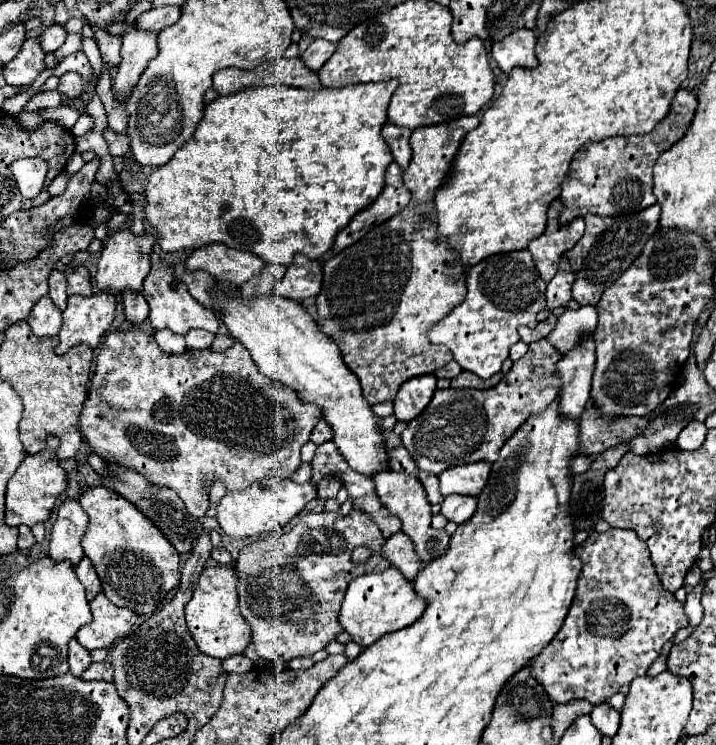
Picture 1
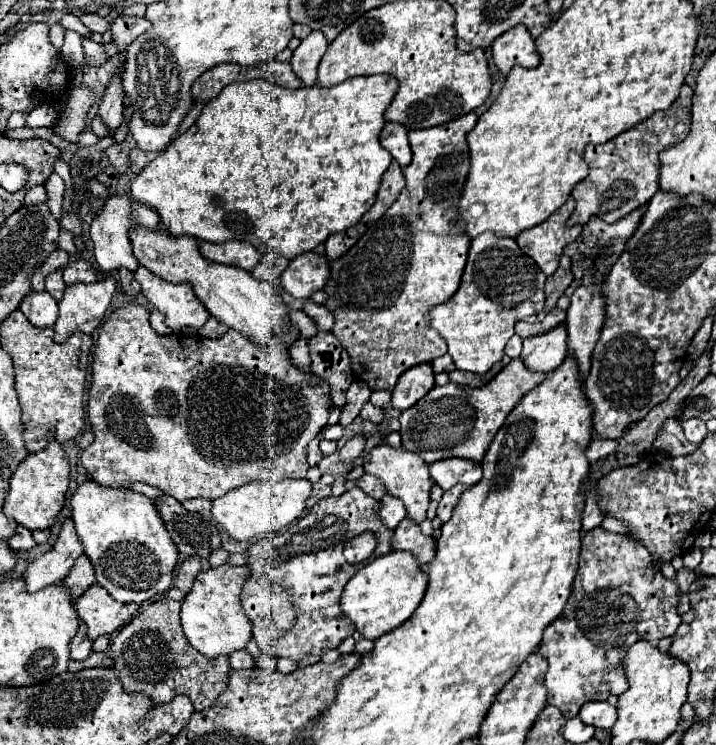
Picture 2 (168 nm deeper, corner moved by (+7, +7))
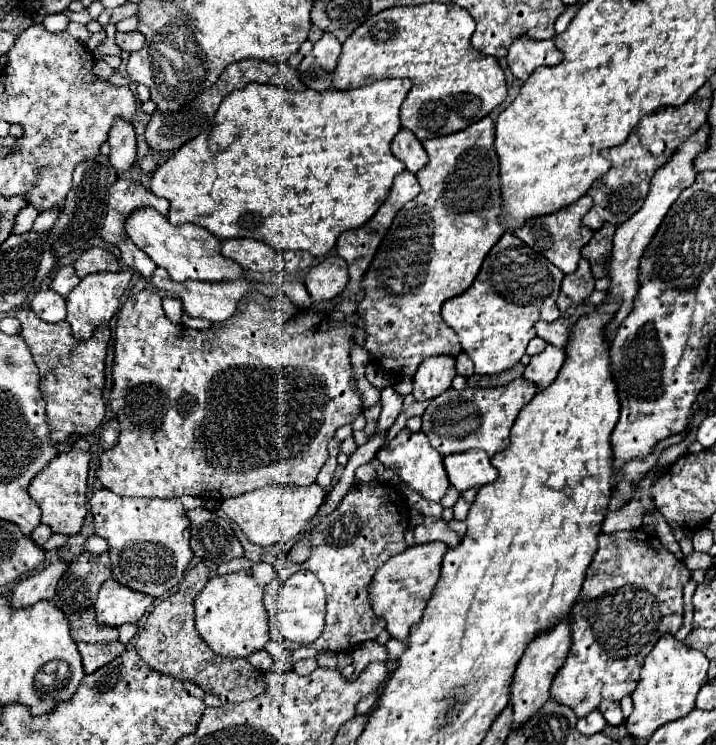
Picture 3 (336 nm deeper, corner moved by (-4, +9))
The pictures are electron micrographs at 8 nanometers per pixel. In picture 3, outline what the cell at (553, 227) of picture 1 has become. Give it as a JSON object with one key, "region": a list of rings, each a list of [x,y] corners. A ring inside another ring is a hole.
{"region":[[[582,196],[580,200],[576,200],[576,204],[570,204],[568,208],[562,208],[560,212],[554,212],[552,216],[540,216],[536,220],[528,220],[528,224],[524,224],[524,228],[518,228],[514,232],[514,236],[518,236],[530,248],[534,248],[542,256],[546,256],[564,274],[572,274],[576,270],[576,266],[578,266],[582,246],[588,244],[588,240],[594,234],[590,228],[584,228],[582,222],[580,222],[582,216],[590,210],[590,206],[592,206],[592,198],[590,196]]]}

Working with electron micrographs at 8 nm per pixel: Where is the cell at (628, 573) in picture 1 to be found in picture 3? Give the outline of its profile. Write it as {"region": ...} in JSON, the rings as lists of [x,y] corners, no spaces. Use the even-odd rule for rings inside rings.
{"region":[[[636,528],[632,538],[624,532],[598,534],[598,552],[588,566],[582,594],[574,602],[570,620],[570,650],[564,666],[552,682],[552,698],[576,712],[578,718],[588,716],[602,700],[622,700],[630,696],[638,684],[640,664],[664,634],[676,634],[684,620],[682,590],[690,580],[690,570],[672,552],[668,552],[654,534]]]}

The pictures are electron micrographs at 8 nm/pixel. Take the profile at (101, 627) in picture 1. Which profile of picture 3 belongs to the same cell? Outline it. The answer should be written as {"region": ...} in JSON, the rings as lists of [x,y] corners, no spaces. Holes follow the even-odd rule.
{"region":[[[110,578],[98,590],[98,596],[94,602],[96,620],[110,628],[138,622],[144,616],[144,612],[152,606],[152,602],[154,600],[150,596],[134,592],[114,582],[114,578]]]}

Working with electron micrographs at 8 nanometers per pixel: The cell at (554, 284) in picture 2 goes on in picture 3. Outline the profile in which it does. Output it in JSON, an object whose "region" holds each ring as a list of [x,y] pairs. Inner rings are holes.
{"region":[[[586,258],[580,260],[576,272],[566,274],[562,280],[560,296],[558,296],[558,308],[564,314],[570,306],[582,304],[594,290],[594,276],[590,272],[590,264]]]}

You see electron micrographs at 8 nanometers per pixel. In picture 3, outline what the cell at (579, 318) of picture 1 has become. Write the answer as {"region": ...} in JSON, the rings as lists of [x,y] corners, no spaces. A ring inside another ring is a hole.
{"region":[[[546,344],[546,348],[532,356],[530,364],[524,370],[524,378],[538,384],[538,388],[546,388],[558,374],[566,360],[566,348],[558,348],[554,344]]]}

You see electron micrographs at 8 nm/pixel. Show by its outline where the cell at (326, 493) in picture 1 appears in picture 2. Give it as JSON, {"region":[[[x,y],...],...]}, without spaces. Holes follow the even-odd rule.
{"region":[[[355,434],[353,438],[349,438],[349,440],[345,442],[345,446],[339,450],[341,460],[349,464],[349,462],[353,462],[355,458],[359,458],[359,454],[361,454],[363,448],[365,448],[365,442],[367,442],[367,438],[365,438],[363,434]]]}

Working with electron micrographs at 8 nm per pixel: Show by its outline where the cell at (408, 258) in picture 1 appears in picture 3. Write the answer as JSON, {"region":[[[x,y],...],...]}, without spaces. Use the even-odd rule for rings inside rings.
{"region":[[[486,116],[456,134],[426,138],[422,140],[422,146],[428,152],[428,164],[416,172],[422,190],[414,200],[398,210],[378,252],[362,276],[364,298],[356,304],[356,314],[364,322],[366,332],[362,348],[372,356],[370,362],[378,372],[392,380],[412,378],[424,358],[438,354],[458,356],[462,352],[458,336],[442,320],[440,308],[448,298],[462,294],[474,282],[484,256],[504,234],[504,228],[498,224],[500,190],[496,180],[498,162],[494,152],[494,122]]]}

